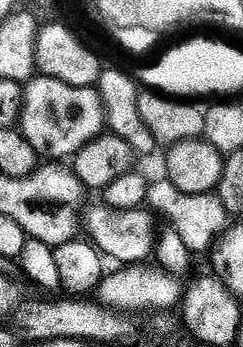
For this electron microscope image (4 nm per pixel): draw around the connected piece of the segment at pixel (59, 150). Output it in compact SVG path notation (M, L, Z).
M39 75L23 89L21 130L41 157L51 161L70 160L81 148L89 145L89 141L104 134L105 116L98 90L95 87L65 85L65 81Z

